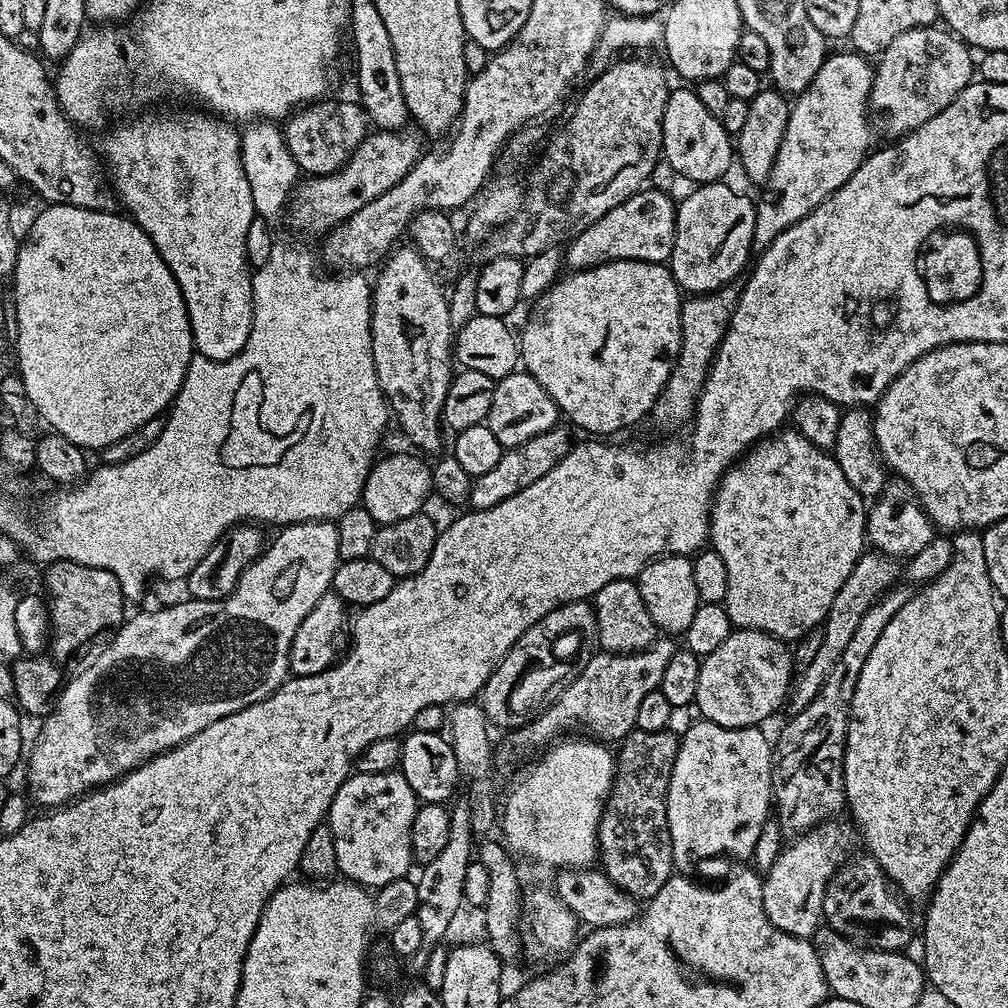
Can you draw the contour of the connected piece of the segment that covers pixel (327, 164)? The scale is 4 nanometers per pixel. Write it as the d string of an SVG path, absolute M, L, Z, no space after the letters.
M325 98L287 117L283 125L284 142L301 173L309 177L334 174L352 159L352 153L367 138L370 131L368 113L359 102Z

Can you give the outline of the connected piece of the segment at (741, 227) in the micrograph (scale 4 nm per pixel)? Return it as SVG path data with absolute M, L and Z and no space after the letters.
M728 182L701 184L691 190L693 192L684 201L676 204L676 229L670 261L672 277L681 293L716 294L721 288L729 287L740 271L745 271L753 255L756 206L753 197L735 192Z

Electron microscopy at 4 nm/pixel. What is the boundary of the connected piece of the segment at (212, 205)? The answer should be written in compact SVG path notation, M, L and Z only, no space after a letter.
M199 111L114 129L104 140L102 160L115 199L117 196L124 203L123 211L154 242L182 290L195 351L211 360L229 360L244 349L252 329L252 272L246 254L246 232L257 214L242 166L241 133L235 132L227 119Z

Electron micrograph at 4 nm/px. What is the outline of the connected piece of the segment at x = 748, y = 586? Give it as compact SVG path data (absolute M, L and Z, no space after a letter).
M781 430L771 438L752 445L725 472L723 478L720 479L720 483L716 485L708 521L710 547L722 557L722 562L726 562L728 589L726 590L723 606L728 612L733 625L737 629L753 628L759 632L777 636L779 640L785 642L799 641L805 633L812 629L819 629L827 618L827 612L830 610L831 602L834 601L834 596L838 594L838 590L846 582L846 578L850 577L850 572L854 570L860 556L866 552L867 530L868 513L865 497L860 496L858 490L854 490L854 486L850 486L850 482L846 482L842 469L838 467L836 457L832 455L831 451L814 446L814 442L806 442L806 438L802 438L802 434L795 430Z

